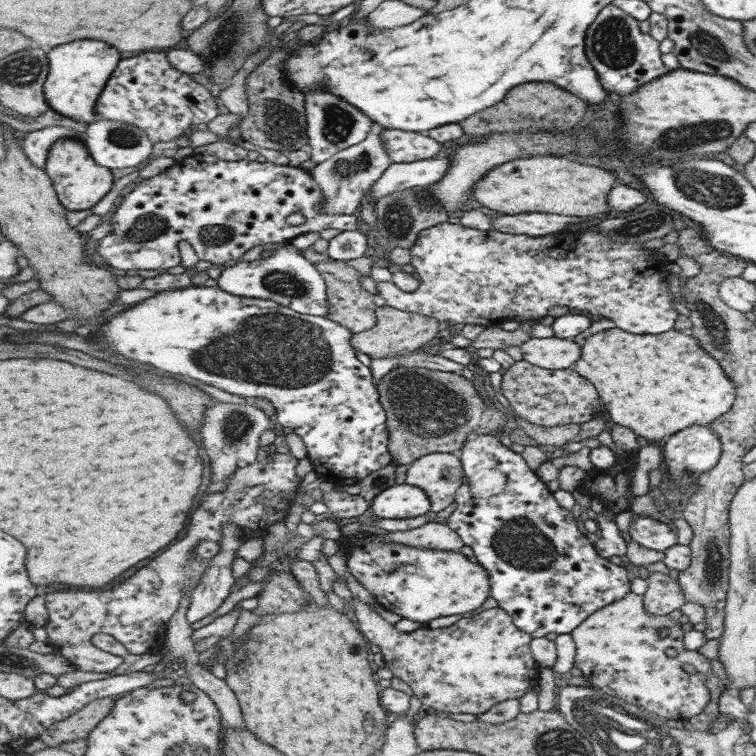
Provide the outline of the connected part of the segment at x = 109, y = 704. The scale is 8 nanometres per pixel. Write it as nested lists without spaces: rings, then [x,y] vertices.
[[[120,695],[105,697],[87,704],[86,708],[72,718],[47,728],[38,739],[43,740],[49,747],[55,747],[57,744],[89,738],[90,732],[111,714],[120,697]]]

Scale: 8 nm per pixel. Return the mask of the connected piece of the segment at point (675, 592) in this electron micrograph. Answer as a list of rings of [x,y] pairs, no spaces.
[[[652,572],[646,580],[647,589],[642,595],[645,610],[655,615],[667,615],[685,604],[682,589],[668,574]]]

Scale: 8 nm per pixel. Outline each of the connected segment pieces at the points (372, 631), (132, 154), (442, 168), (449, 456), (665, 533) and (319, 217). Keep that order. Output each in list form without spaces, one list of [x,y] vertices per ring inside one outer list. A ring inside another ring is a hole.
[[[353,600],[352,613],[363,635],[380,648],[392,674],[409,685],[427,707],[445,713],[485,714],[507,700],[526,696],[539,684],[540,666],[531,654],[534,637],[519,629],[504,608],[487,609],[449,628],[422,626],[414,632],[401,632],[371,606]]]
[[[99,119],[89,124],[89,128],[83,134],[83,143],[95,161],[115,170],[115,168],[139,166],[141,162],[147,161],[153,152],[154,141],[145,128],[137,128],[135,124],[124,124],[119,120]]]
[[[431,158],[411,163],[393,163],[372,186],[373,203],[394,192],[403,192],[417,186],[431,186],[443,179],[451,169],[451,160]]]
[[[434,452],[408,465],[405,483],[423,488],[431,499],[431,513],[453,506],[458,491],[466,487],[460,454]]]
[[[638,516],[636,520],[632,520],[627,536],[659,552],[677,544],[677,535],[673,533],[673,530],[667,524],[649,516]]]
[[[190,156],[175,162],[166,171],[151,178],[141,180],[127,194],[113,213],[111,224],[113,231],[102,238],[97,254],[102,256],[105,264],[129,274],[139,270],[167,270],[181,264],[179,242],[188,242],[195,250],[199,260],[207,260],[213,264],[222,264],[241,256],[263,244],[271,242],[289,242],[297,236],[309,232],[338,229],[343,232],[362,230],[362,221],[356,215],[325,215],[323,211],[323,190],[313,180],[311,174],[301,167],[290,164],[277,165],[273,162],[228,162],[219,160],[217,156]],[[291,214],[300,214],[305,222],[299,226],[291,226],[287,218]]]

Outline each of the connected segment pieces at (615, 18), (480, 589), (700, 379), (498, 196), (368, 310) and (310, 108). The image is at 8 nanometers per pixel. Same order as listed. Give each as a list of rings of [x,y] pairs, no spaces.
[[[611,3],[599,13],[598,18],[595,19],[587,33],[587,58],[598,70],[599,81],[602,82],[607,91],[615,92],[620,96],[634,95],[634,92],[637,92],[643,85],[657,80],[659,76],[665,75],[668,71],[666,65],[661,64],[662,56],[657,50],[658,40],[655,40],[655,37],[650,32],[643,32],[639,28],[639,21],[634,16],[627,14],[622,8]]]
[[[375,536],[347,537],[347,543],[343,549],[349,554],[347,571],[369,591],[382,608],[423,625],[428,624],[430,620],[441,618],[441,616],[473,612],[473,610],[481,608],[489,598],[492,598],[491,574],[483,565],[471,562],[460,551],[413,547],[393,541],[379,540]]]
[[[622,328],[603,330],[588,337],[582,346],[582,359],[576,371],[590,380],[603,396],[609,410],[610,425],[619,424],[635,430],[639,436],[661,444],[685,426],[707,425],[729,410],[735,400],[735,387],[725,376],[717,360],[697,345],[687,331],[669,331],[663,336],[637,336]]]
[[[539,156],[503,164],[479,180],[471,196],[482,206],[502,214],[547,212],[571,217],[597,217],[609,212],[610,192],[619,184],[615,173],[569,158]]]
[[[331,258],[327,261],[320,261],[316,266],[326,278],[326,283],[328,284],[331,314],[326,317],[345,326],[345,328],[349,328],[354,334],[365,332],[375,327],[378,323],[379,308],[375,304],[373,294],[367,292],[359,282],[363,278],[363,274],[359,270],[355,270],[349,262]]]
[[[318,89],[305,96],[309,136],[307,150],[311,156],[310,160],[315,164],[326,162],[339,152],[364,142],[373,129],[369,116],[365,116],[361,110],[351,107],[349,102],[326,89]]]

